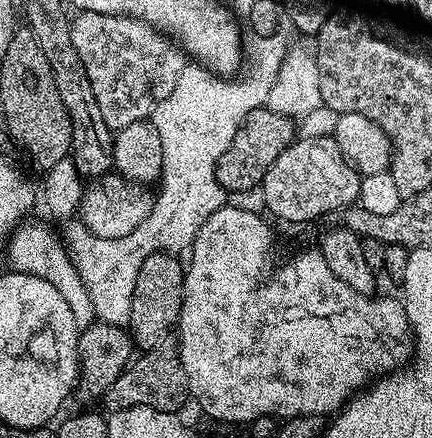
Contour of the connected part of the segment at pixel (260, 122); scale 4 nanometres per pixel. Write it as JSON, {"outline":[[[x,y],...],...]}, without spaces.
{"outline":[[[265,105],[249,113],[249,117],[245,117],[245,121],[237,129],[229,149],[225,149],[225,153],[221,153],[221,161],[217,161],[219,184],[228,193],[251,191],[254,187],[256,190],[262,184],[265,173],[269,173],[269,165],[273,165],[273,161],[277,161],[277,157],[281,157],[281,153],[285,153],[285,149],[295,142],[295,127],[296,120],[271,111]]]}

